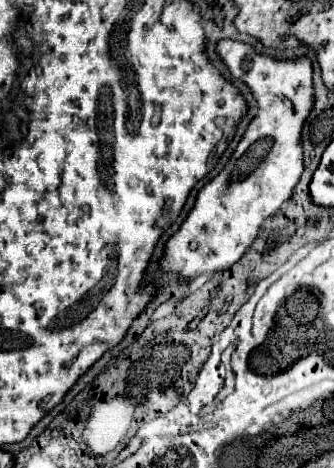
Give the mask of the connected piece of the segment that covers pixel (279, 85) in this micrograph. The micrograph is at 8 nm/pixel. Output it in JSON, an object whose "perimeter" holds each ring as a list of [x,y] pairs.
{"perimeter":[[[221,40],[217,44],[217,56],[231,72],[233,80],[241,80],[249,86],[251,94],[257,100],[257,114],[249,122],[241,142],[237,144],[235,152],[231,154],[225,168],[209,180],[197,194],[195,206],[191,208],[189,216],[183,220],[181,228],[167,240],[163,248],[163,258],[159,260],[159,270],[167,274],[177,274],[181,280],[189,282],[201,274],[215,274],[231,268],[243,252],[253,244],[257,238],[259,226],[269,218],[281,204],[291,196],[295,184],[303,172],[303,152],[301,152],[301,126],[313,106],[313,68],[311,60],[273,60],[263,54],[257,54],[249,44],[235,42],[235,40]]]}

